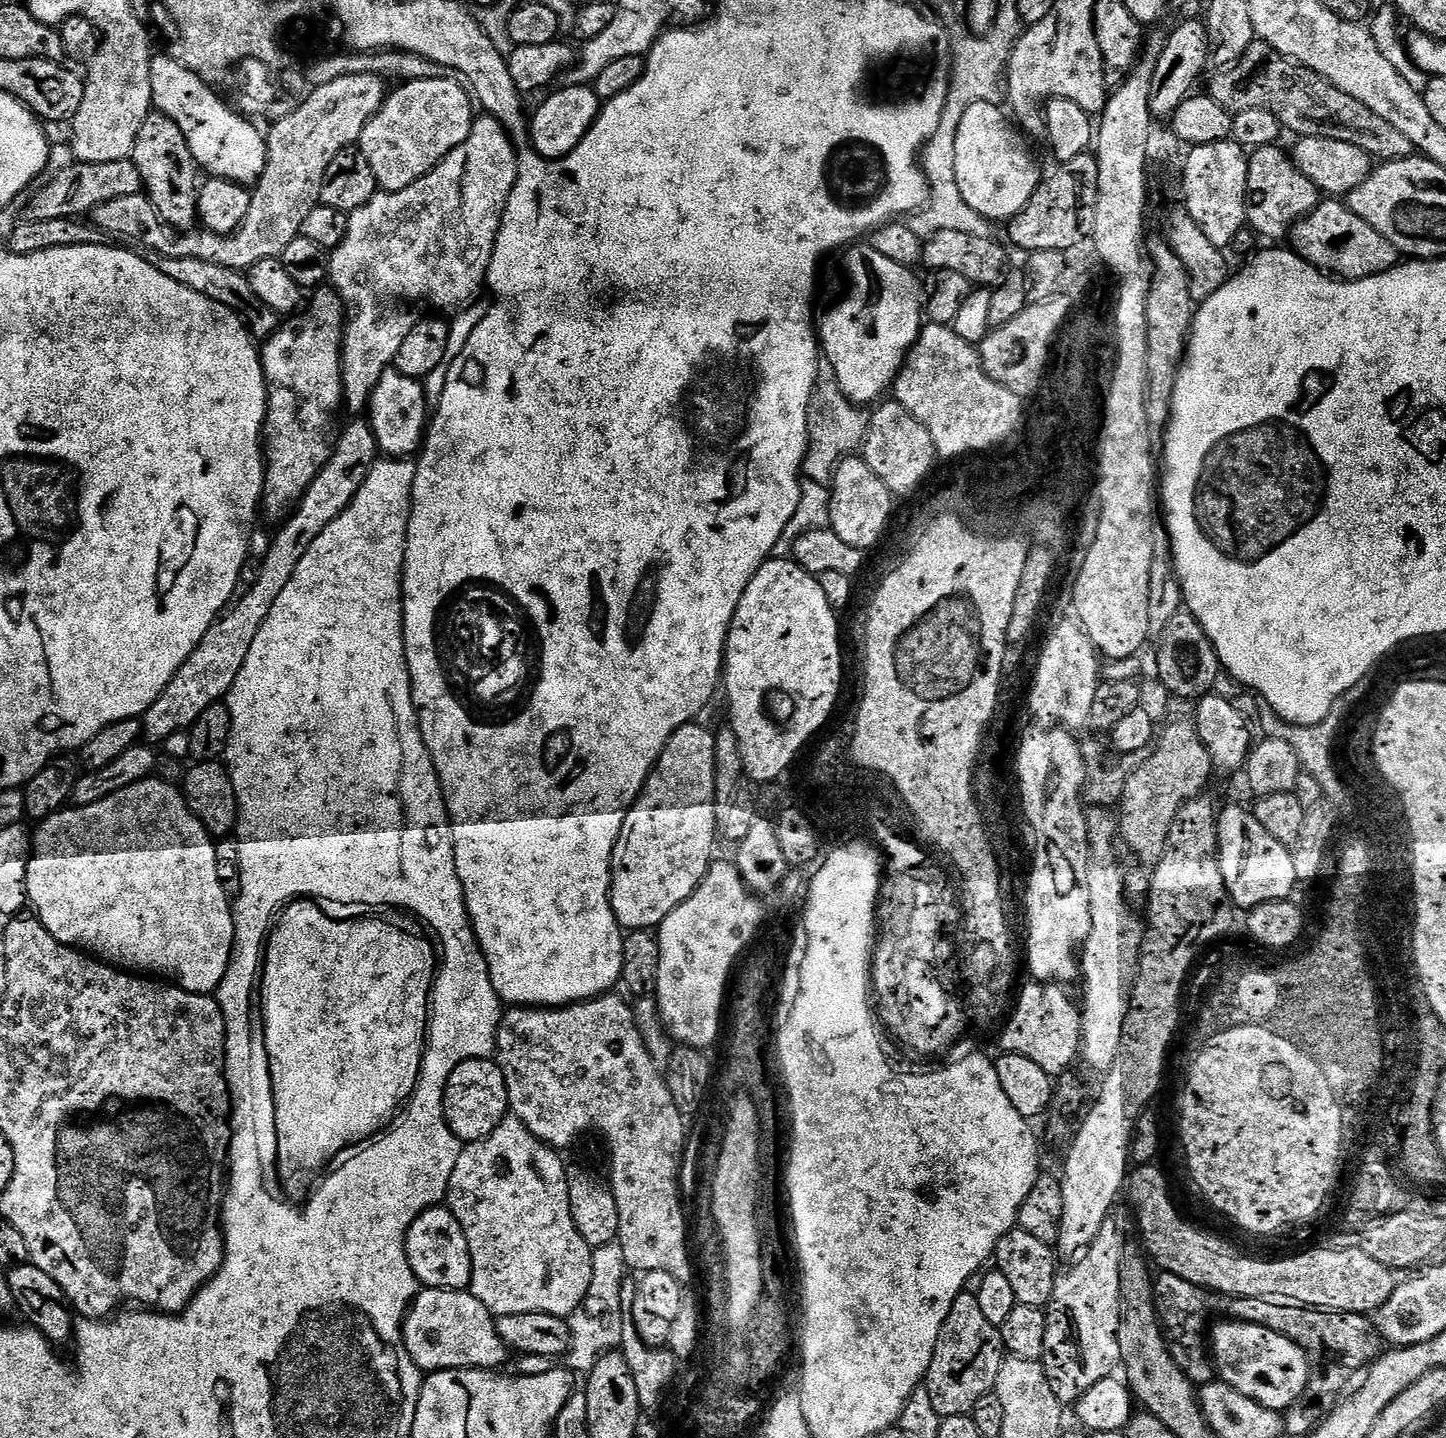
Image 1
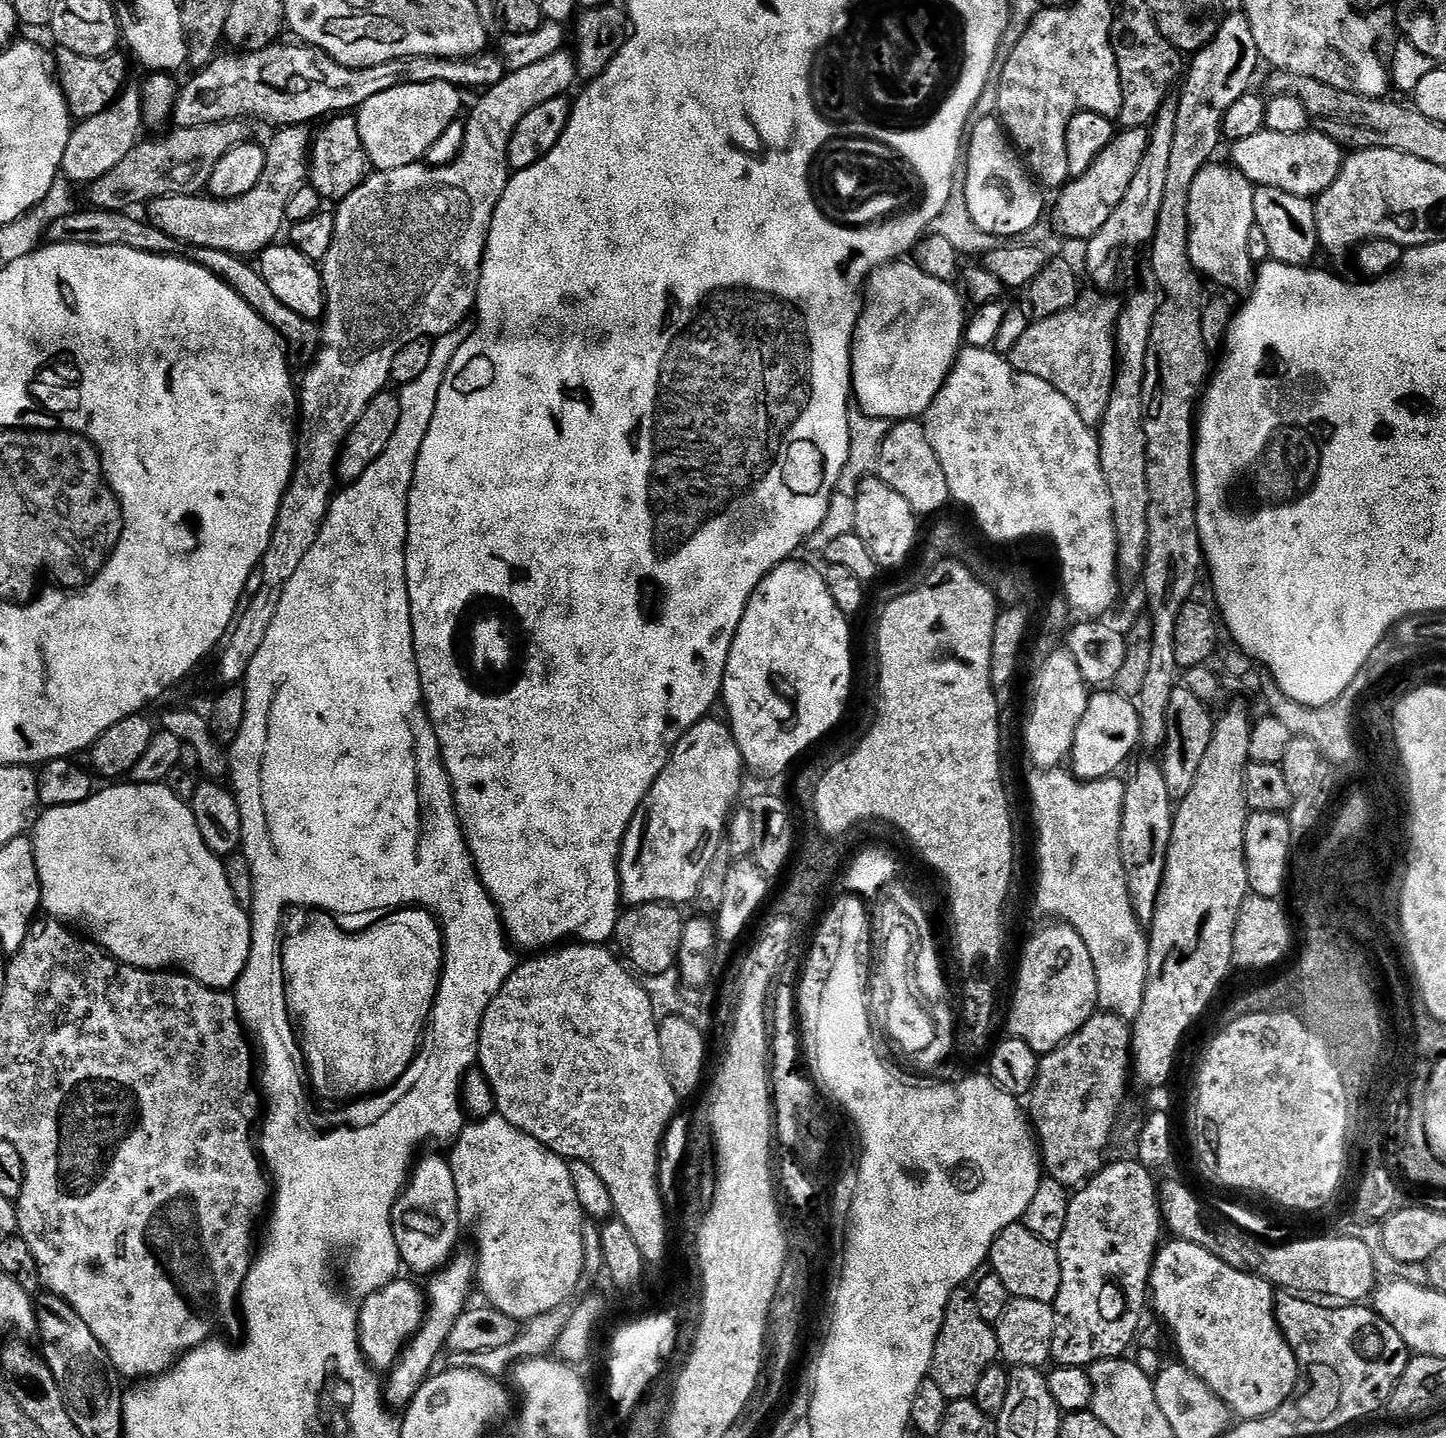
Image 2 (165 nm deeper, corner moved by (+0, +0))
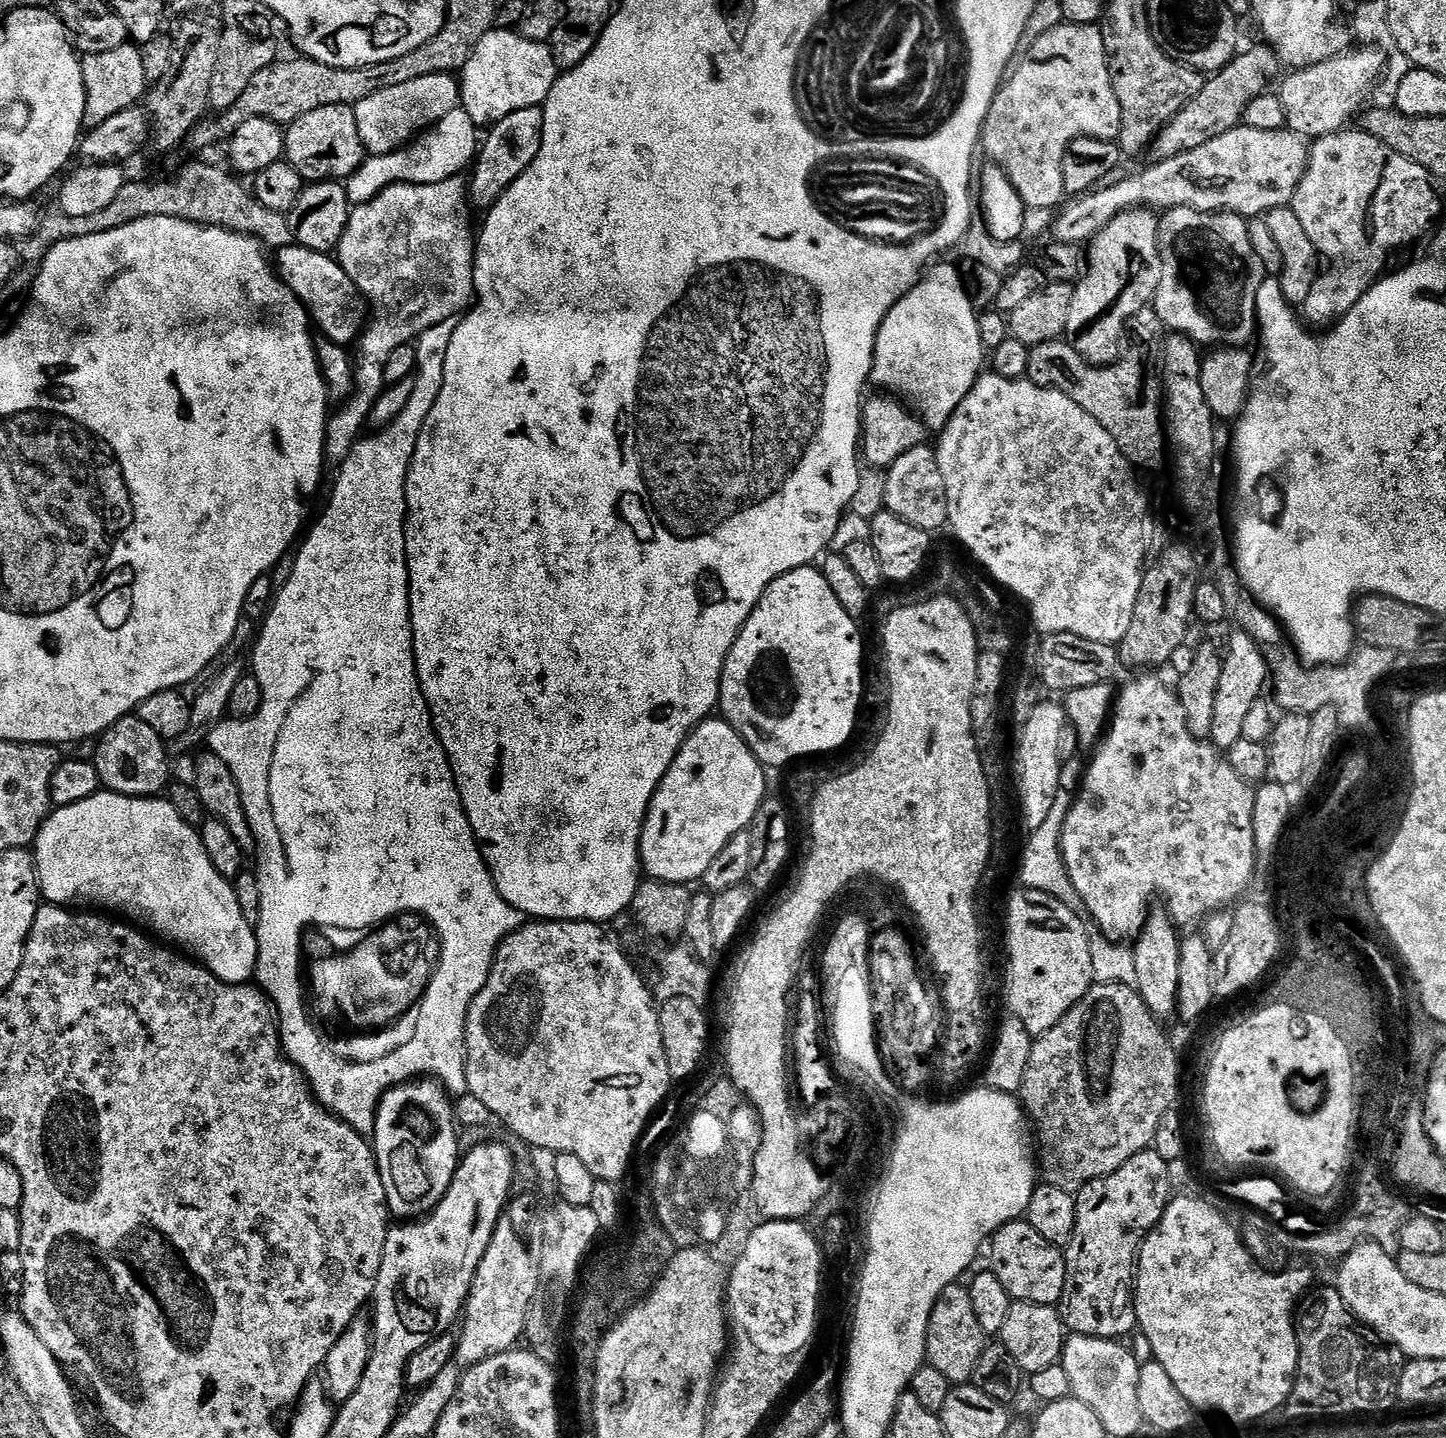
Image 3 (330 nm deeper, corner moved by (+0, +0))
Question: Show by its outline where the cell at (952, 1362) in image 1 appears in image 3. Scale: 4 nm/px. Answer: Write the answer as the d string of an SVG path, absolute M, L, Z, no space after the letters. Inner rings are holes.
M963 1283L946 1286L930 1314L930 1326L926 1338L926 1360L938 1374L944 1374L953 1386L967 1384L978 1366L978 1358L984 1353L986 1337L978 1318L974 1318L974 1308L970 1306L970 1294Z

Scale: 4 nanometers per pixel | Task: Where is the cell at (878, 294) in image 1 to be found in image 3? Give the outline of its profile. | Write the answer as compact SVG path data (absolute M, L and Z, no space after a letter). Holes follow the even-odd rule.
M939 264L929 267L915 286L884 315L880 329L876 332L876 349L872 355L870 375L871 383L880 387L877 389L907 405L924 421L925 429L928 430L939 430L946 426L954 410L958 410L962 398L966 398L974 382L981 376L980 363L986 360L986 351L979 340L978 312L972 309L972 300L964 289L964 280L954 265Z

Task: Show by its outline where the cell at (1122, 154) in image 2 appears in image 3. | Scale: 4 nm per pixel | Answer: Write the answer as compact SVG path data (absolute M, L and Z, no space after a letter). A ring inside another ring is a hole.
M1267 46L1248 48L1243 52L1244 49L1219 72L1209 75L1194 98L1184 103L1182 110L1178 110L1178 114L1174 114L1170 123L1156 135L1150 149L1153 161L1169 160L1178 154L1198 150L1198 146L1206 146L1206 142L1214 142L1214 138L1222 138L1222 134L1241 127L1246 106L1264 93L1269 87L1268 79L1278 69L1276 53Z

